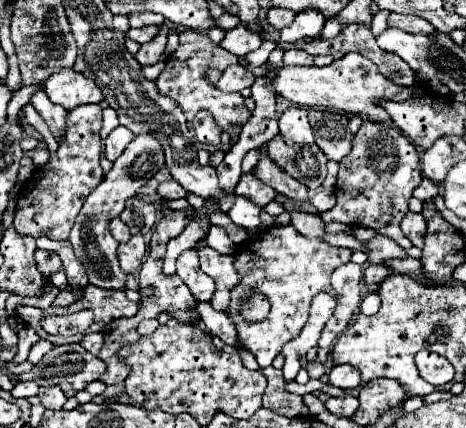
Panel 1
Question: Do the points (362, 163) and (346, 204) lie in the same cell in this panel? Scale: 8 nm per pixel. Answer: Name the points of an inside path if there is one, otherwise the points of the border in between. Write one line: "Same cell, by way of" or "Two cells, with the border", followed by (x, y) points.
Same cell, by way of (347, 183)

